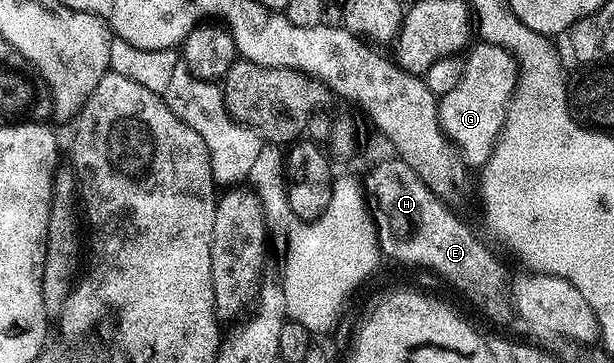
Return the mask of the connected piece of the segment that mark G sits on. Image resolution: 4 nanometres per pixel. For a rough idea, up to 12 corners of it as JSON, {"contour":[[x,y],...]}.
{"contour":[[477,43],[439,97],[440,128],[475,166],[490,158],[516,59]]}

